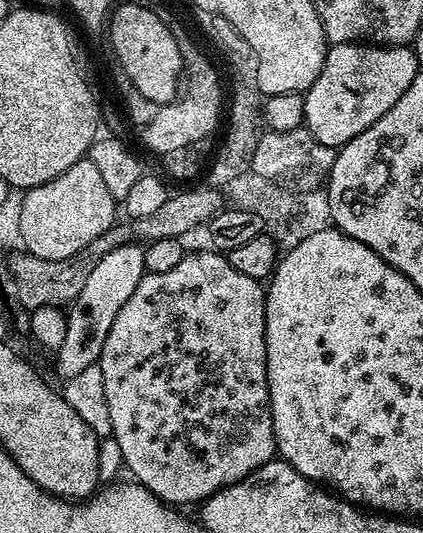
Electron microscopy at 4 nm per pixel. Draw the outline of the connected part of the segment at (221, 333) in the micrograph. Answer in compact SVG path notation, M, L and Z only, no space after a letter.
M215 250L207 251L189 251L182 258L182 262L178 262L178 266L174 266L173 269L165 270L163 274L148 272L140 279L130 298L126 298L126 306L118 310L118 318L114 318L114 326L110 326L110 334L106 334L106 342L102 346L102 354L98 361L105 382L107 409L110 410L112 427L110 436L112 440L116 439L116 448L120 451L129 474L132 475L129 477L169 506L199 505L218 490L246 478L277 455L266 370L265 285L248 277L247 274L241 274L239 270L234 270L227 255Z

